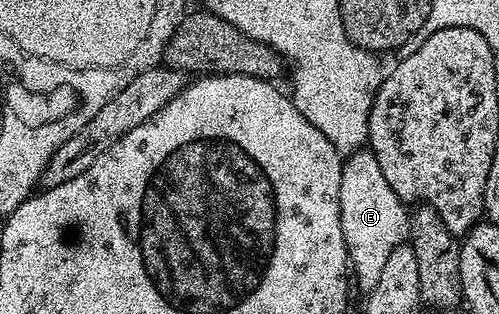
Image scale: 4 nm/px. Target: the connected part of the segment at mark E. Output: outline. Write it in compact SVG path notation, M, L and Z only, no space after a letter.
M360 149L342 164L340 177L340 226L349 249L350 266L355 282L368 293L379 281L387 258L397 245L409 236L408 210L383 176L372 150Z

